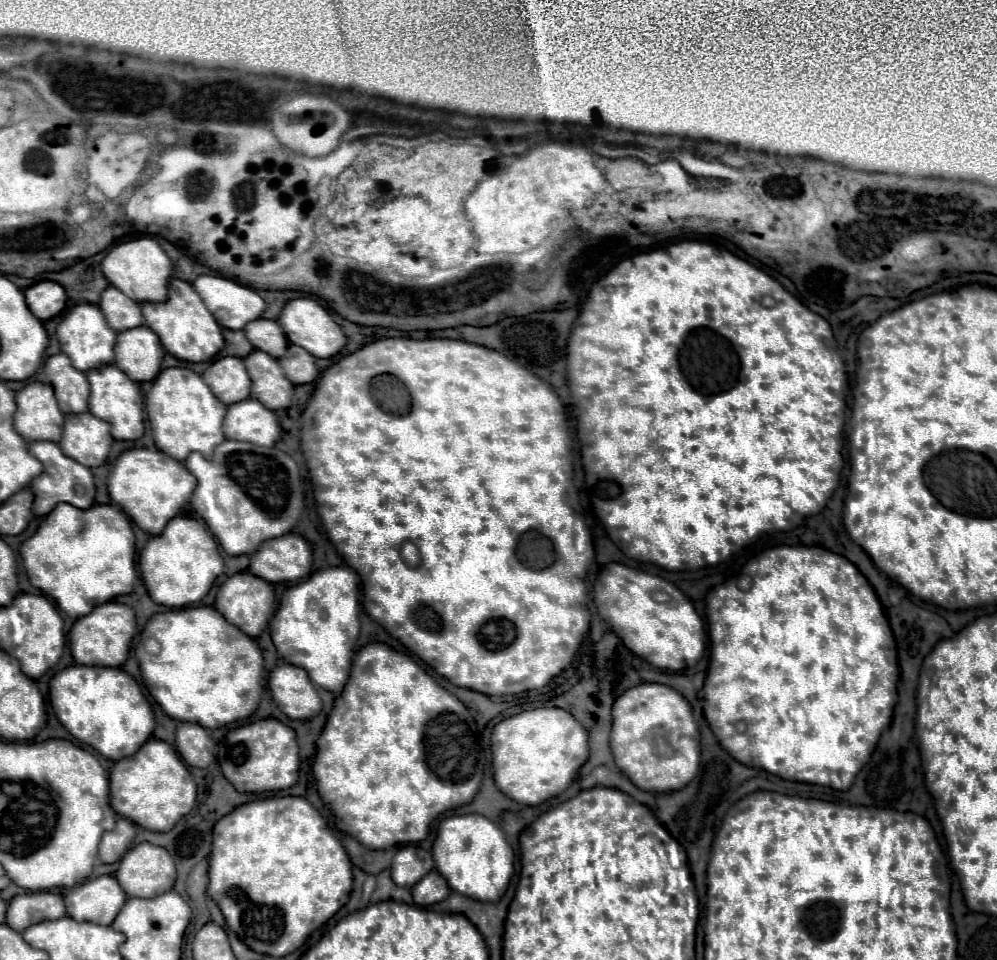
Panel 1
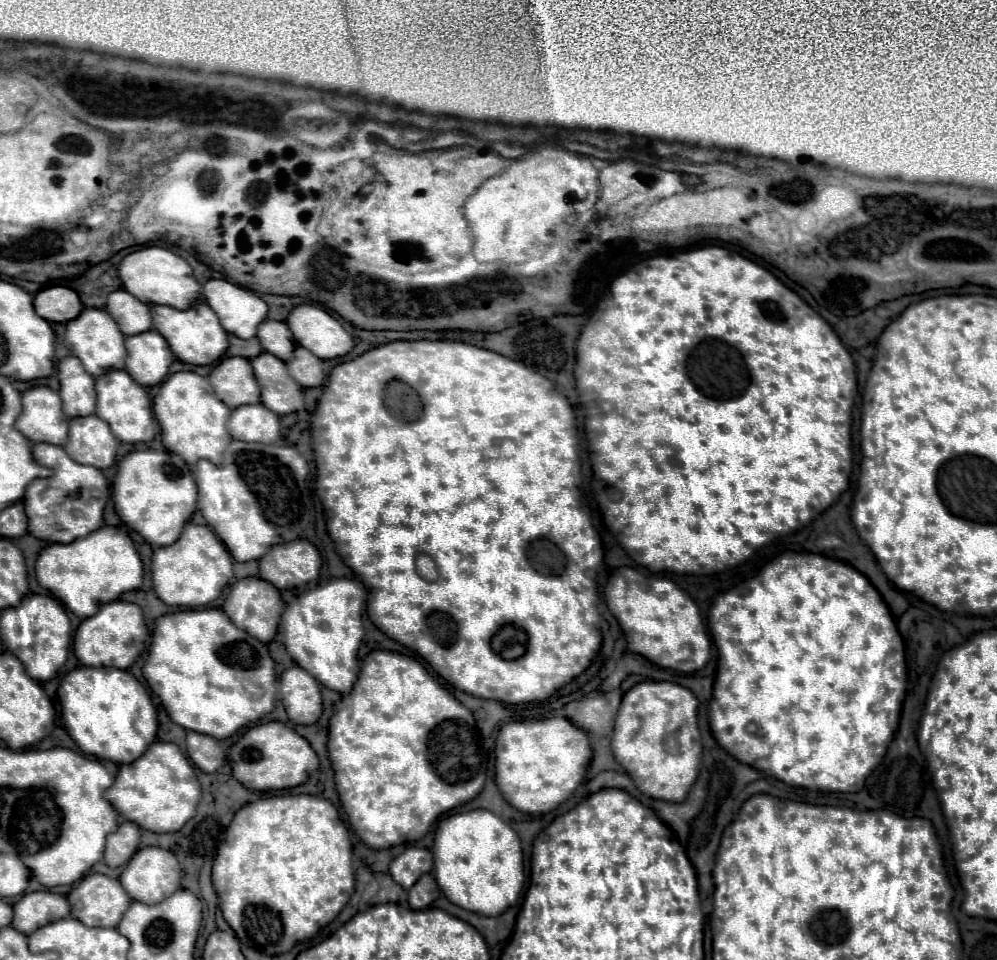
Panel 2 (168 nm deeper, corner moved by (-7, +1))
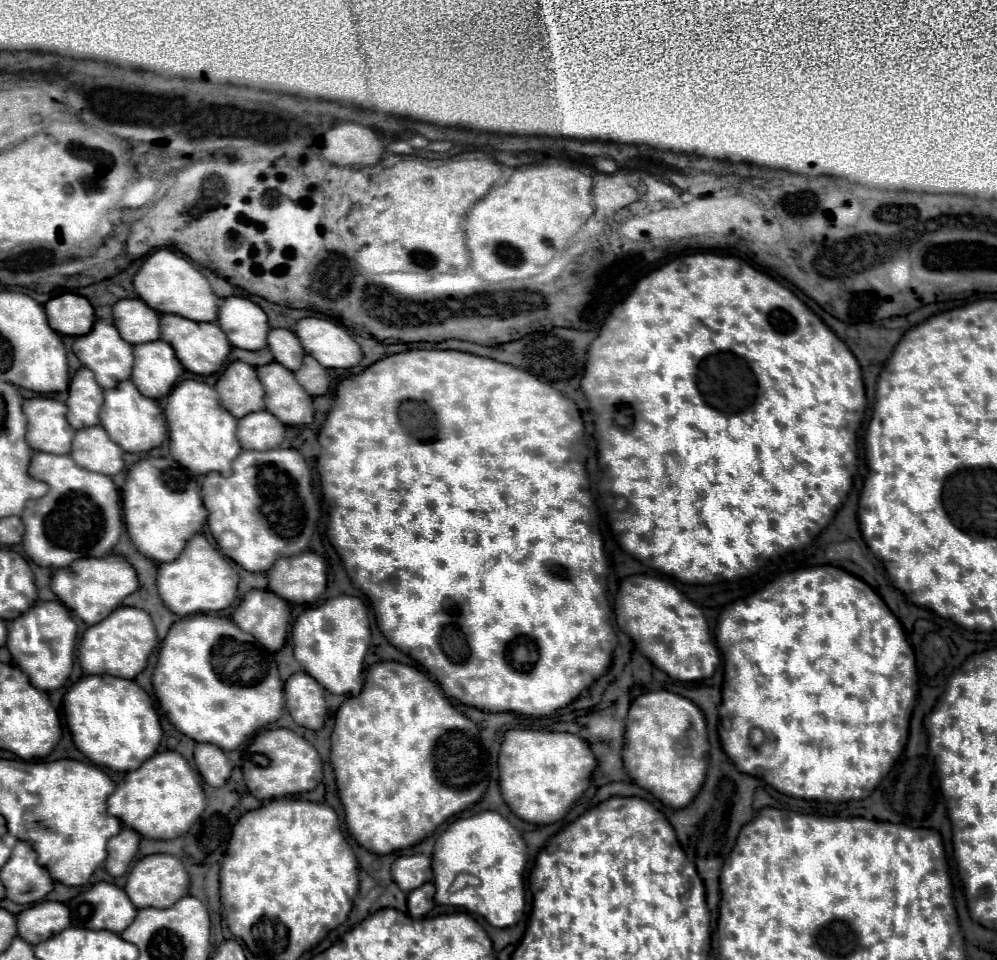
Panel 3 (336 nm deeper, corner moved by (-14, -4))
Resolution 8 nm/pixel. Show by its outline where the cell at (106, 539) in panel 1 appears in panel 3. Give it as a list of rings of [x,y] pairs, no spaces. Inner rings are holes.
[[[110,554],[96,560],[92,558],[76,560],[76,564],[72,564],[70,570],[64,568],[56,570],[50,588],[66,608],[70,608],[78,618],[82,618],[88,626],[92,626],[104,620],[104,616],[116,610],[122,604],[122,600],[138,588],[138,578],[134,568],[122,556]]]

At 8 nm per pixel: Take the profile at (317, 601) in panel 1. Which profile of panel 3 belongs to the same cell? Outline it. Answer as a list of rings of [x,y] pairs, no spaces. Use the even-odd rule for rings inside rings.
[[[338,596],[320,606],[306,608],[292,626],[294,656],[302,668],[328,692],[352,694],[361,692],[364,684],[364,658],[370,644],[369,616],[366,604],[356,596]]]

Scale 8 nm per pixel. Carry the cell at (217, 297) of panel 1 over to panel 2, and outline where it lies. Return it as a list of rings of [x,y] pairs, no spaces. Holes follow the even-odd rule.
[[[209,279],[201,293],[221,319],[225,331],[241,339],[255,337],[257,325],[267,317],[267,303],[261,297],[227,279]]]

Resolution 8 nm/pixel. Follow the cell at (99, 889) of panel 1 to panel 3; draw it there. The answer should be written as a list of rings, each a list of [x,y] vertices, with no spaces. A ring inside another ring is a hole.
[[[98,882],[68,902],[72,926],[88,930],[110,930],[120,934],[136,916],[126,892],[114,884]]]

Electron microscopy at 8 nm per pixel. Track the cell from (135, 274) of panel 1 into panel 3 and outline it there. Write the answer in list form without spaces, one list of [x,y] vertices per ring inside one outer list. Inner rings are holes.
[[[162,248],[152,252],[134,276],[134,288],[138,296],[160,314],[178,314],[196,322],[216,322],[218,318],[220,300],[212,292],[208,280],[196,270],[190,260],[172,250]]]

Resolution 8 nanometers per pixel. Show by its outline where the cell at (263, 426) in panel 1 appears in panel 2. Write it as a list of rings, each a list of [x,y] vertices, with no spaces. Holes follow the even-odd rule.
[[[263,403],[237,407],[229,419],[229,433],[233,439],[257,441],[257,443],[275,443],[279,439],[279,415],[273,415]]]

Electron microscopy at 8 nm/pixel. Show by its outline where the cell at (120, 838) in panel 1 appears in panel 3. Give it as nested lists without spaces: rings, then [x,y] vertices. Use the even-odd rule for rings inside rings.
[[[122,828],[120,834],[108,840],[108,858],[104,868],[110,876],[122,876],[128,870],[130,862],[138,852],[138,842],[140,842],[140,834],[132,828]]]

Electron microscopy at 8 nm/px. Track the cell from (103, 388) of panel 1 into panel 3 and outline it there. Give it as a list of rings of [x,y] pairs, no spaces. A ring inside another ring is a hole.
[[[124,380],[116,388],[104,390],[100,424],[108,432],[108,436],[112,436],[112,440],[116,440],[116,444],[120,444],[120,448],[124,448],[126,452],[148,452],[152,448],[158,448],[168,434],[168,426],[158,402],[142,396],[132,380]]]

